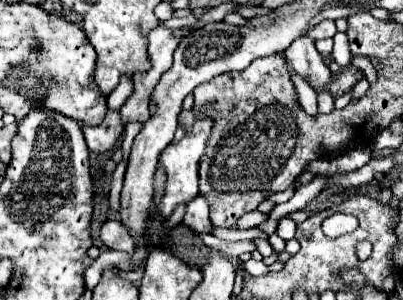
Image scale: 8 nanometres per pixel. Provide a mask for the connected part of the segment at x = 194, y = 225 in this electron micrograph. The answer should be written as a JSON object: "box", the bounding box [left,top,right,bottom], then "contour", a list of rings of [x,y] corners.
{"box":[183,195,211,233],"contour":[[[203,195],[187,203],[187,211],[183,217],[183,223],[189,225],[191,229],[199,233],[211,233],[211,223],[209,223],[209,203]]]}

